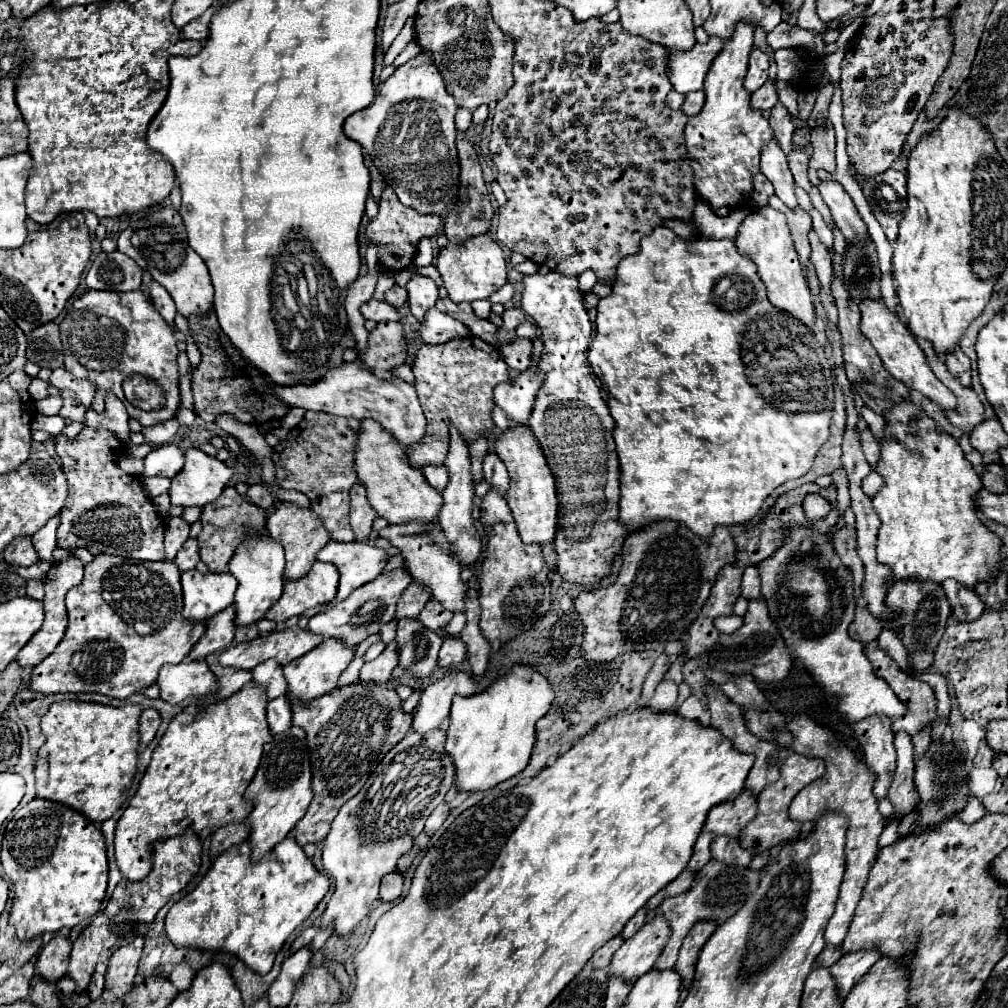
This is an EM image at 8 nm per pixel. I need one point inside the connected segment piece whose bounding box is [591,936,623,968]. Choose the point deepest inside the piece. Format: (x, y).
(601, 958)

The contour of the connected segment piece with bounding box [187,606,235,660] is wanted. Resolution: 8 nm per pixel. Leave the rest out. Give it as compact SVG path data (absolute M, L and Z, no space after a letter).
M229 606L221 614L215 614L207 622L205 636L191 648L191 652L187 654L187 660L205 660L209 654L229 648L233 634L235 634L235 630L233 630L233 606Z

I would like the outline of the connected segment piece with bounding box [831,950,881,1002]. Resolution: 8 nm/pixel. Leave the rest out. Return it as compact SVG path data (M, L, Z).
M867 950L867 952L855 952L855 954L845 954L837 964L831 966L831 974L837 982L837 998L845 1002L849 996L851 988L873 968L873 964L881 958L877 950Z

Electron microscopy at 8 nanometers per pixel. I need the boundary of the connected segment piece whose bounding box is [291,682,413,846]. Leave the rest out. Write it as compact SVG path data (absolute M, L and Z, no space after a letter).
M351 684L325 694L313 706L291 706L293 724L303 728L311 752L315 798L307 814L295 824L293 838L299 846L321 844L331 830L339 808L369 780L381 758L409 732L411 714L401 710L401 698L387 684Z

